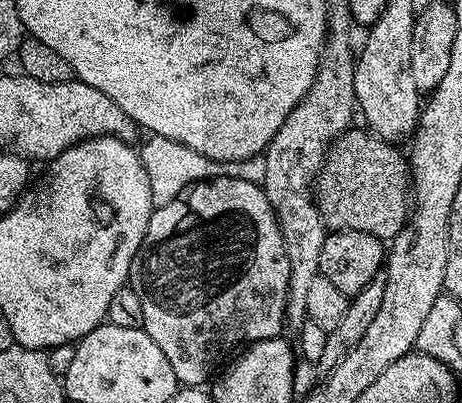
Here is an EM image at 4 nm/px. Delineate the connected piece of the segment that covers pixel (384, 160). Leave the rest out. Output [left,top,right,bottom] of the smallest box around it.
[316,127,412,242]

